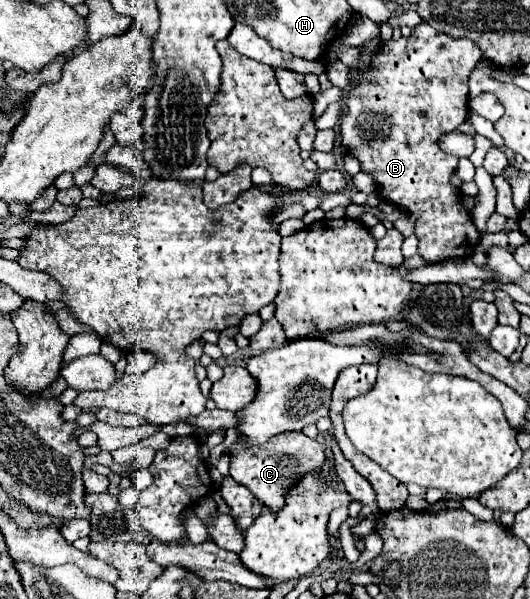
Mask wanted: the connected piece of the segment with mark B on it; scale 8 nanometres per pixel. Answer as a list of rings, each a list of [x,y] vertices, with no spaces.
[[[421,22],[413,28],[409,38],[399,38],[387,42],[385,50],[373,60],[377,68],[375,74],[363,74],[355,78],[355,86],[343,100],[343,120],[341,120],[341,144],[355,152],[361,160],[361,170],[373,174],[381,200],[389,200],[413,214],[419,214],[415,222],[415,236],[419,238],[419,252],[425,260],[439,262],[453,256],[471,256],[473,248],[479,244],[479,232],[471,222],[469,212],[461,206],[461,192],[449,184],[451,174],[457,168],[457,158],[441,152],[435,140],[441,134],[453,132],[469,116],[469,90],[467,78],[471,68],[481,58],[481,48],[473,40],[445,36],[433,30],[429,24]]]

